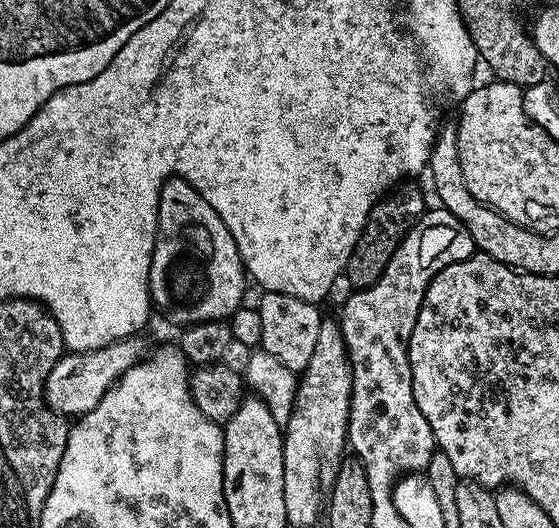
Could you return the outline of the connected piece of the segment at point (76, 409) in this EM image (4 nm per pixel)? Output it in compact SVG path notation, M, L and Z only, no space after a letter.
M130 338L116 340L114 344L99 350L62 354L45 379L45 404L66 418L76 418L95 410L103 394L107 394L112 384L127 370L131 370L131 366L138 364L146 352L147 347L141 338Z

